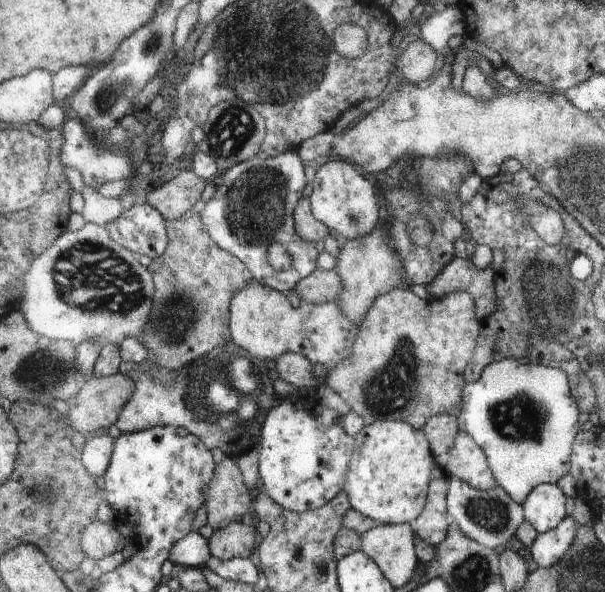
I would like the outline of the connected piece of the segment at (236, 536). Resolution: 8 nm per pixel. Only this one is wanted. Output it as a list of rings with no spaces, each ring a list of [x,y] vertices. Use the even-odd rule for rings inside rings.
[[[232,522],[232,524],[226,525],[223,529],[215,530],[211,538],[209,538],[209,549],[212,556],[219,558],[221,561],[234,557],[249,559],[250,554],[254,550],[254,546],[256,546],[255,526],[245,522]]]

